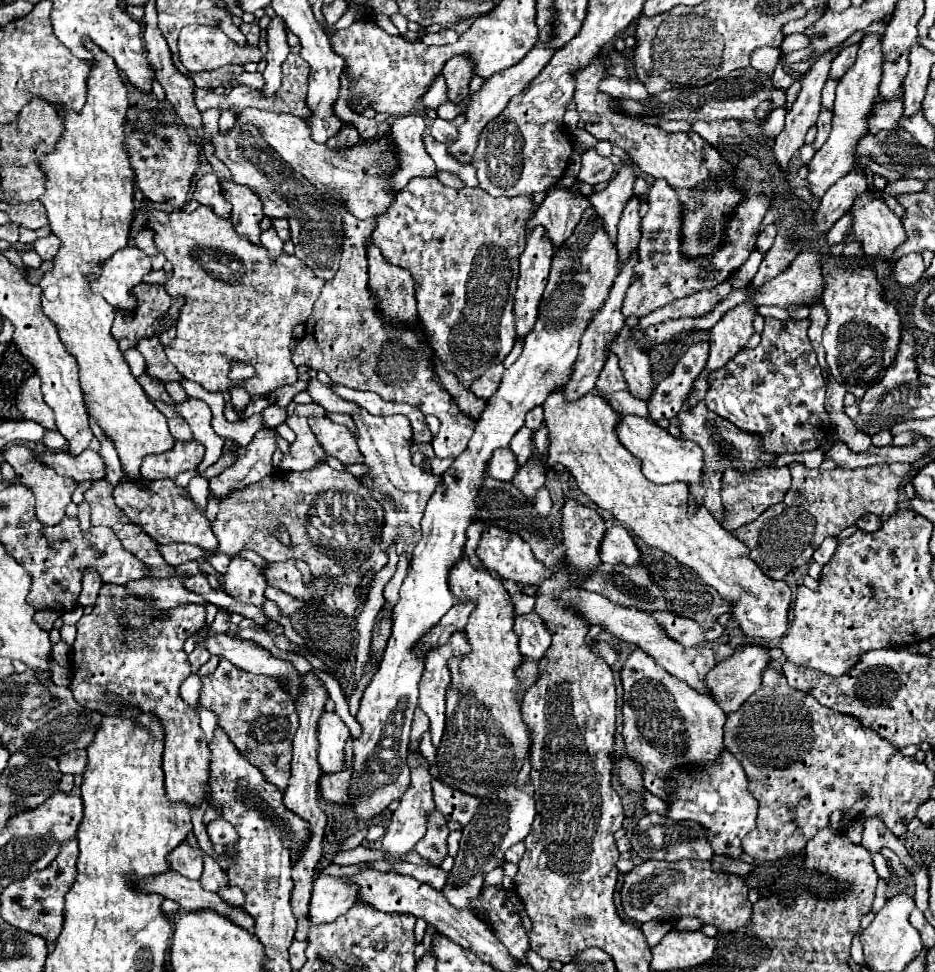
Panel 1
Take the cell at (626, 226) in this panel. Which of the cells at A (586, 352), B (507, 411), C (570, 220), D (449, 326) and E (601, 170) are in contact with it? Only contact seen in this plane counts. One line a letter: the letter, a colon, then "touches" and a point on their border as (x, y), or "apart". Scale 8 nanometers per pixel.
A: touches (629, 257)
B: touches (617, 253)
C: apart
D: apart
E: apart

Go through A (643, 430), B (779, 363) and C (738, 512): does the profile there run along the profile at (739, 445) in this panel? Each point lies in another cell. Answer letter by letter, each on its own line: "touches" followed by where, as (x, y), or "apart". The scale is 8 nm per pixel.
A: touches (700, 449)
B: touches (735, 424)
C: touches (750, 470)

